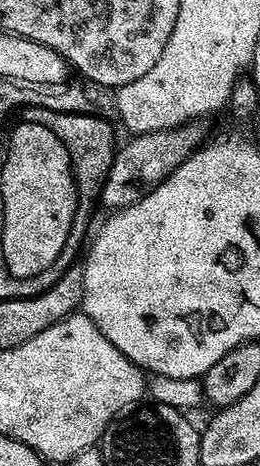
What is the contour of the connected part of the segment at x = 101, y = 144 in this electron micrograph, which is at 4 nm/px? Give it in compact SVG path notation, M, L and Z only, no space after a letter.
M31 106L24 107L21 114L22 119L28 124L39 124L45 126L56 134L57 138L61 139L61 142L66 147L66 150L75 150L75 155L79 160L83 162L77 162L77 169L74 170L74 180L76 186L78 186L78 210L75 211L73 226L67 232L66 240L71 240L73 234L75 234L75 228L79 224L79 220L83 217L83 220L93 220L92 214L94 213L95 203L91 201L91 196L96 194L93 192L95 186L101 176L104 176L103 172L107 169L107 162L109 161L109 136L117 136L117 134L109 134L114 129L114 125L104 118L95 117L93 115L81 115L65 112L56 112L56 110L49 110L49 108Z

